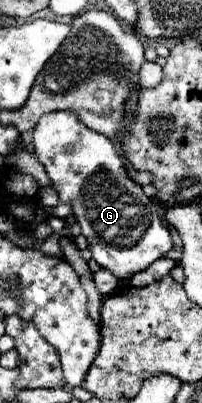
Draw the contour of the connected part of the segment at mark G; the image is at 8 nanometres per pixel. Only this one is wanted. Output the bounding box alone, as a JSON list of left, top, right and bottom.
[32,112,172,280]

